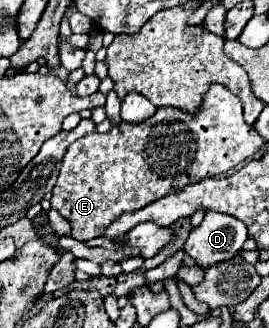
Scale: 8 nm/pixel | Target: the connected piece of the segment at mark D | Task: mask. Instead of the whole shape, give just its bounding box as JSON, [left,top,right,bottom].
[184,211,246,269]

